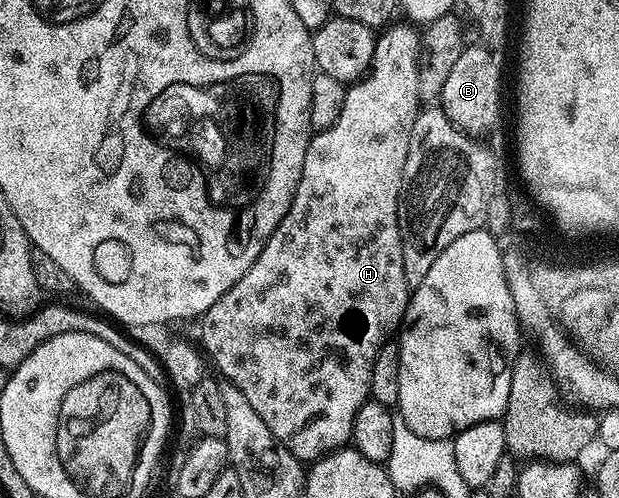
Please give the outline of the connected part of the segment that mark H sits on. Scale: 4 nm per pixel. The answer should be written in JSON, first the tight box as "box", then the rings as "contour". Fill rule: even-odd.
{"box":[200,23,422,462],"contour":[[[391,23],[381,29],[380,35],[374,41],[370,67],[366,69],[364,76],[347,87],[344,104],[340,106],[340,116],[323,132],[314,132],[311,135],[310,145],[304,154],[304,170],[300,174],[300,182],[296,186],[292,206],[288,206],[288,214],[284,214],[280,226],[276,226],[264,250],[260,250],[256,262],[252,262],[244,278],[240,278],[240,282],[236,282],[236,286],[232,286],[224,293],[200,318],[203,344],[201,347],[212,361],[213,367],[215,364],[222,371],[221,379],[241,390],[244,398],[248,398],[248,403],[255,408],[256,414],[260,414],[260,418],[268,422],[268,430],[272,430],[272,434],[276,434],[276,438],[285,444],[287,450],[303,462],[313,462],[351,443],[350,435],[356,414],[360,406],[364,406],[370,399],[372,362],[376,362],[376,354],[380,346],[399,331],[402,317],[406,315],[406,307],[410,304],[411,289],[407,288],[404,278],[402,235],[398,225],[398,195],[402,192],[404,162],[408,158],[410,131],[413,130],[420,111],[418,53],[422,51],[422,41],[419,29],[413,23],[405,23]]]}

